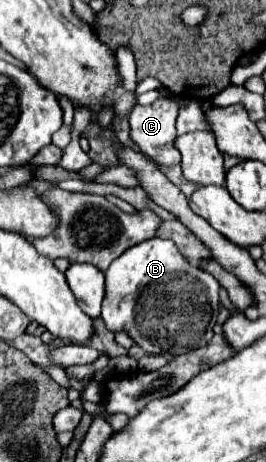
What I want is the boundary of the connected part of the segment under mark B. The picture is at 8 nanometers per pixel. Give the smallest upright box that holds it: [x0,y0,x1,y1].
[102,238,218,354]

